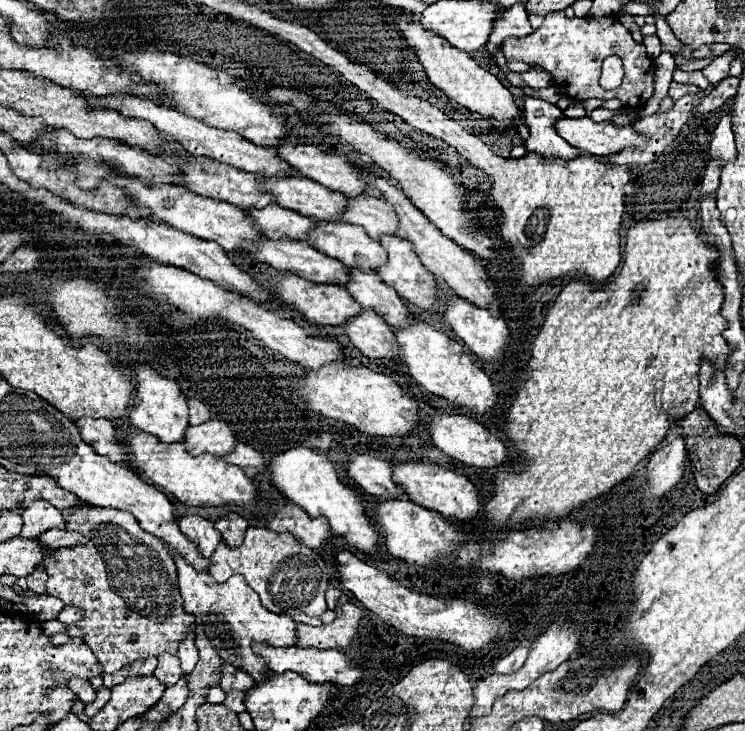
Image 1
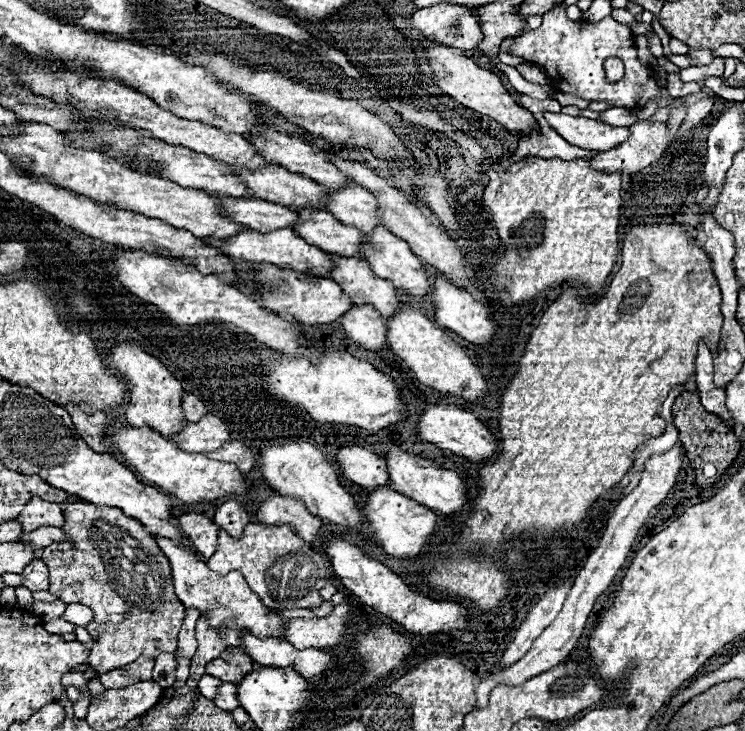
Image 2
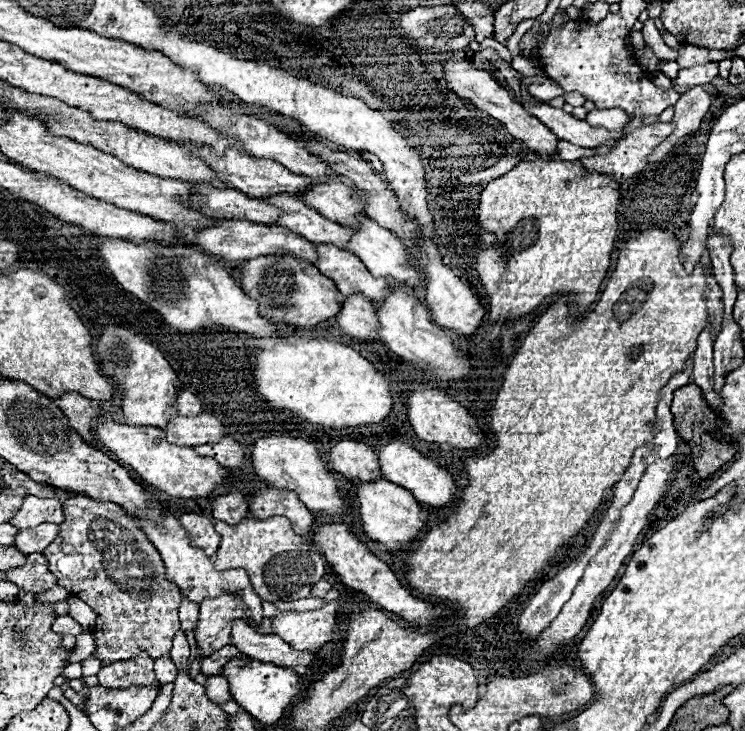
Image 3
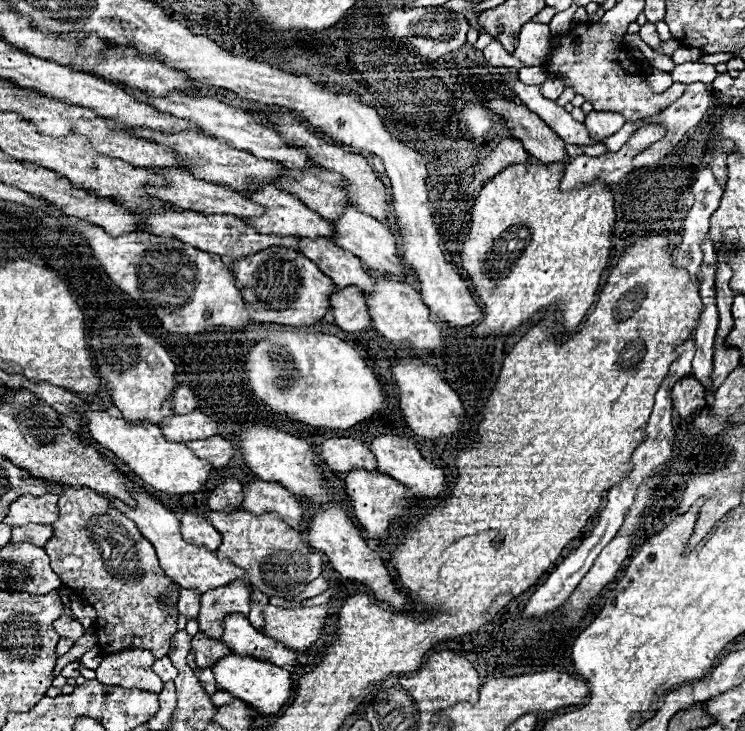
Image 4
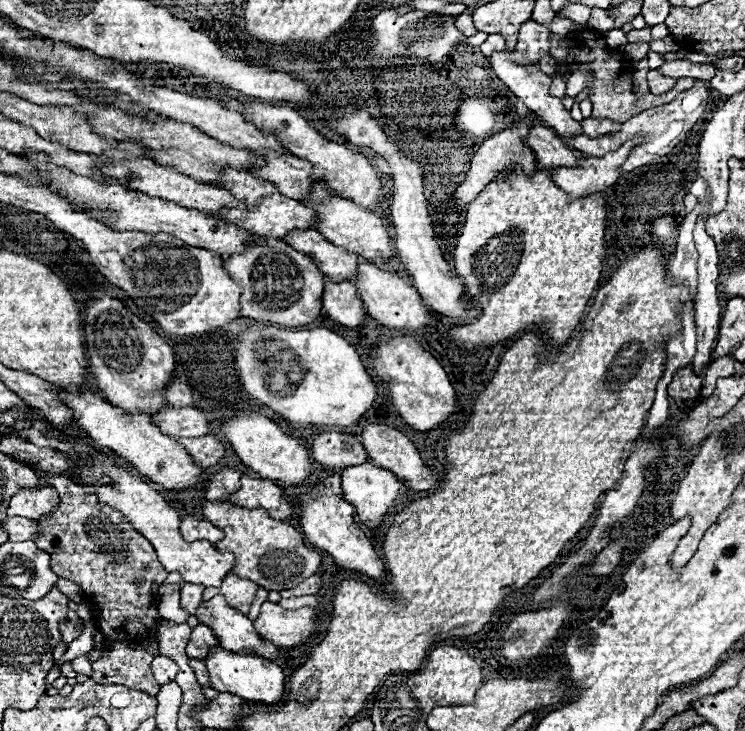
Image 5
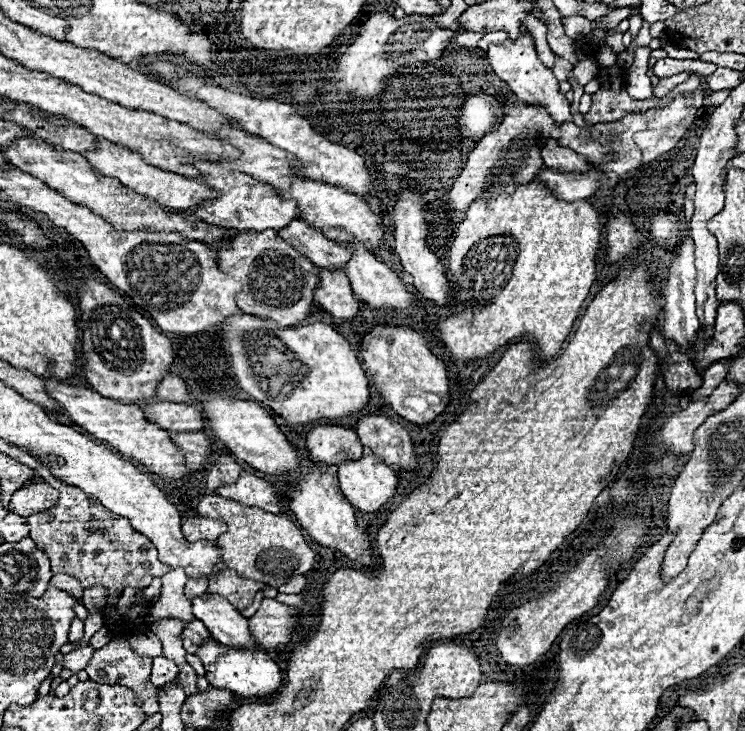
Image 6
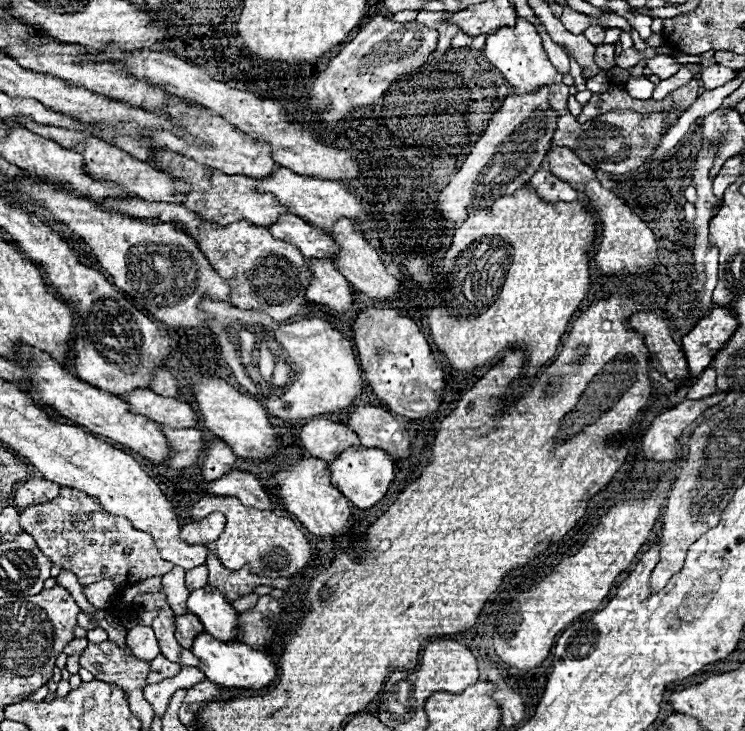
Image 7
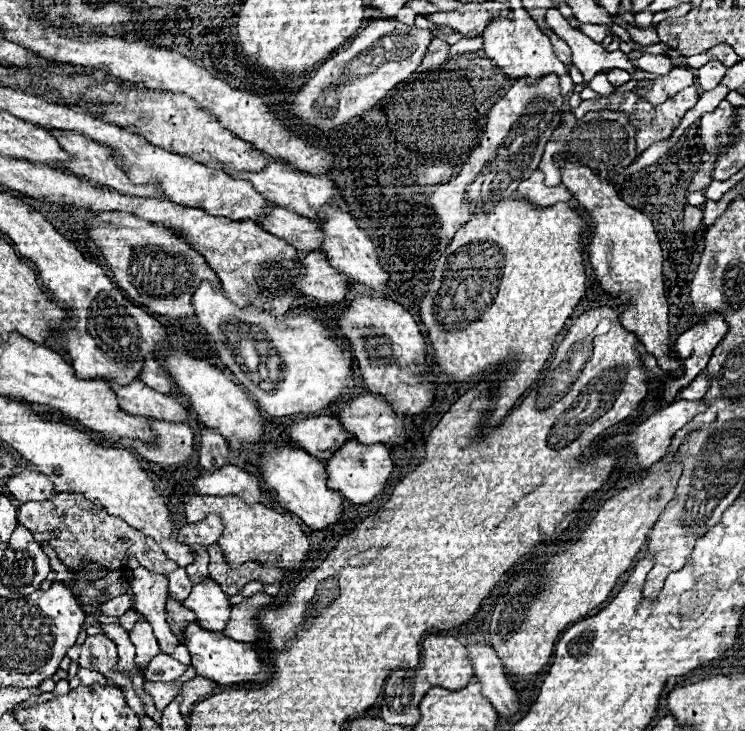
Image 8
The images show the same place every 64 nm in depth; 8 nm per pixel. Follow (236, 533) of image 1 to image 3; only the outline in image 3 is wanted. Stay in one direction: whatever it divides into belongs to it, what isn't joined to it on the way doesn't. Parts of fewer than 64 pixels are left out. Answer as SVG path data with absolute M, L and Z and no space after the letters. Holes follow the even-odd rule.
M232 488L230 492L220 494L212 500L212 510L214 510L216 520L236 524L236 520L240 520L248 514L248 504L244 500L244 494Z

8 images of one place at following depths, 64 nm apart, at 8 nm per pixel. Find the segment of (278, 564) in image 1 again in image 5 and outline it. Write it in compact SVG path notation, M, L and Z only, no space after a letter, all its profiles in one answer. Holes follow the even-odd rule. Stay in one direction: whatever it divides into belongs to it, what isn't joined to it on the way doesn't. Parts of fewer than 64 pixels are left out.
M202 500L204 518L212 524L224 528L226 536L216 544L222 552L234 554L234 572L240 578L248 578L266 590L286 590L294 588L298 582L310 578L320 566L320 554L308 550L302 532L284 520L274 520L266 510L240 508L230 502L210 502Z

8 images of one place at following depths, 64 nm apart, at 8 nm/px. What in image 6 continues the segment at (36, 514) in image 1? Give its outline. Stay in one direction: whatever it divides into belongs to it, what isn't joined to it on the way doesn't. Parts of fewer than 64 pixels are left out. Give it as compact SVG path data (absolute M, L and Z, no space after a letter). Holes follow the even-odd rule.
M46 482L26 484L24 488L20 488L12 494L10 510L20 512L20 516L32 516L32 512L36 512L40 508L50 508L52 504L56 504L58 496L60 496L60 492Z

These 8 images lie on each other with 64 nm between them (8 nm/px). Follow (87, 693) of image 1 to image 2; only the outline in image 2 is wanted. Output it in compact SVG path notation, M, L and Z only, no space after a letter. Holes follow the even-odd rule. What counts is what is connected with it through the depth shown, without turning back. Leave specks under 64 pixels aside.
M69 672L65 674L61 679L61 683L63 686L76 686L76 688L78 688L80 692L84 692L85 690L87 690L88 682L89 679L86 679L83 676L82 672Z

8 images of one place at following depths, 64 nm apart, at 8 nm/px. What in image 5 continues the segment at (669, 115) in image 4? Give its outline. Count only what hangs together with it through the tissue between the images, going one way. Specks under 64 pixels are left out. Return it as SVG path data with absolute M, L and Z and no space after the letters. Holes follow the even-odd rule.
M696 82L690 90L682 92L680 96L676 96L670 104L664 104L664 106L654 106L654 108L648 108L646 112L640 112L636 116L632 116L630 120L626 120L624 124L620 124L620 128L616 132L610 132L606 136L598 136L598 138L588 138L586 134L582 136L572 136L566 140L566 144L582 154L588 154L588 156L604 156L606 152L610 150L618 150L624 142L636 138L636 136L642 136L642 144L634 146L630 150L630 156L628 160L622 164L622 172L632 172L634 168L640 168L644 164L652 164L654 160L666 156L672 152L672 148L684 140L688 136L688 132L692 130L692 126L702 118L704 110L706 110L706 102L708 102L708 94L706 94L706 84L704 82Z

